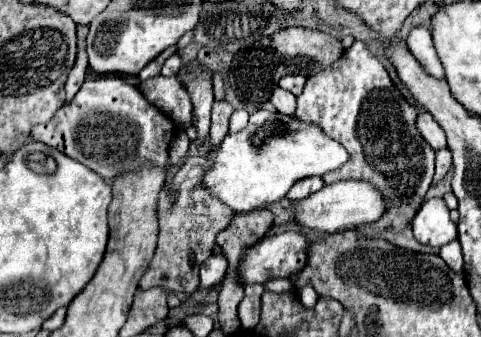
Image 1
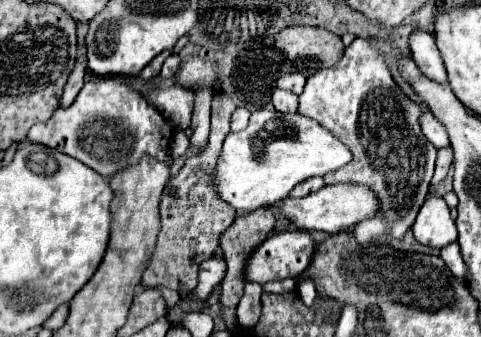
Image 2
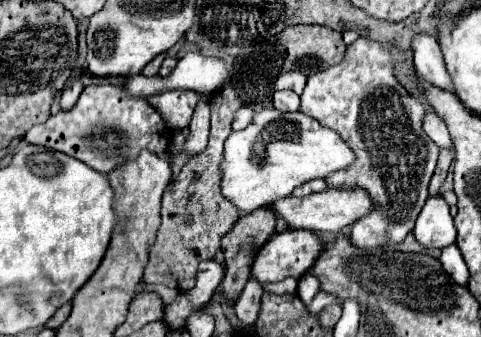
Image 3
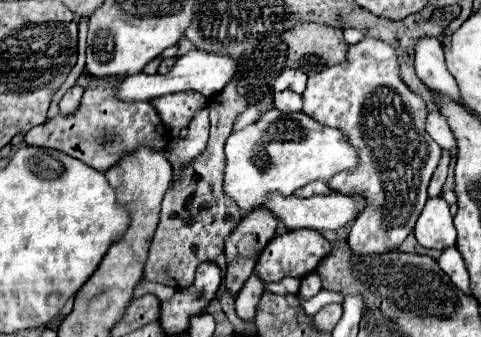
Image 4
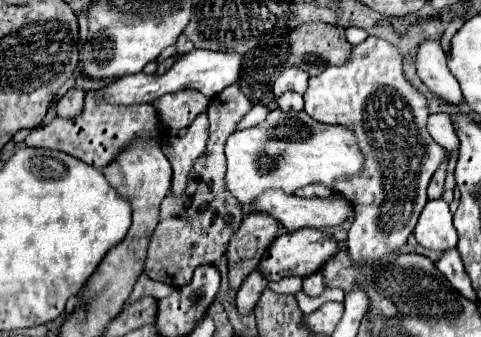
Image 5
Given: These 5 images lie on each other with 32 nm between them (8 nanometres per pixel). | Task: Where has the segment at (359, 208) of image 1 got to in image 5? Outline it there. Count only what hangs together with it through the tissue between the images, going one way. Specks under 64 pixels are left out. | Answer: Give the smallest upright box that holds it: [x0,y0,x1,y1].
[246,190,352,232]

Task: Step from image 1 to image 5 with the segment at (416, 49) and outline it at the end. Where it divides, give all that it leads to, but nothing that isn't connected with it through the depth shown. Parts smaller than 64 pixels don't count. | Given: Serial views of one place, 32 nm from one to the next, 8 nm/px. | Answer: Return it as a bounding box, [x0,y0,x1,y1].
[416,40,464,106]

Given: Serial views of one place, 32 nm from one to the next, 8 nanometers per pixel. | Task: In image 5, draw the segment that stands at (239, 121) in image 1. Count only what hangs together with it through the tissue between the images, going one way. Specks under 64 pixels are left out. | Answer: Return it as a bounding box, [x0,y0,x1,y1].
[238,104,268,130]

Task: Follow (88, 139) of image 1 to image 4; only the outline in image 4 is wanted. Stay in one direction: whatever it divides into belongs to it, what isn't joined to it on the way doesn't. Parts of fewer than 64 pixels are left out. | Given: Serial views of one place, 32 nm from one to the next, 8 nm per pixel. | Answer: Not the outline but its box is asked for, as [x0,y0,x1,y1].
[26,88,168,172]

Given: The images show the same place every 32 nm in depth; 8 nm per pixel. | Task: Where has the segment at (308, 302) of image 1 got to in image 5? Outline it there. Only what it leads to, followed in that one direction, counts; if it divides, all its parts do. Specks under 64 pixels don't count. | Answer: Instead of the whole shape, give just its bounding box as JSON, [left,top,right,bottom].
[302,272,326,296]

